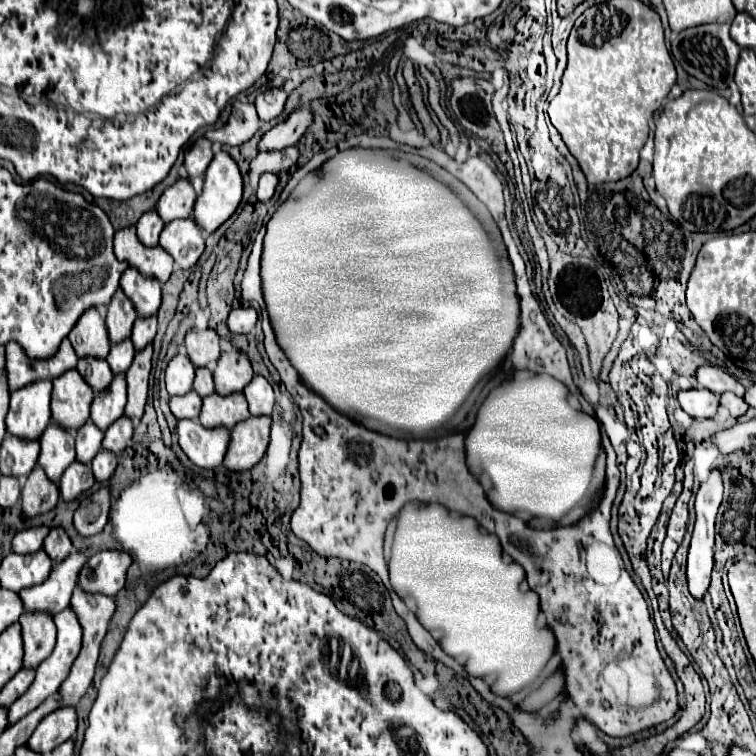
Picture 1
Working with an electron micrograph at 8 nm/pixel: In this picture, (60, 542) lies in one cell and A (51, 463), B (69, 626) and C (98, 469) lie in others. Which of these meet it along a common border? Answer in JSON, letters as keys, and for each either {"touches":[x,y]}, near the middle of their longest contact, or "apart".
{"A":"apart","B":"apart","C":"apart"}

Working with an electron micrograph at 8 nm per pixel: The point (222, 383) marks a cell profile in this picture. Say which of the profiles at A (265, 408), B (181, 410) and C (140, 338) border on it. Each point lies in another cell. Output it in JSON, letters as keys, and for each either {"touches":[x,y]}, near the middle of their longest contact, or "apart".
{"A":{"touches":[248,384]},"B":"apart","C":"apart"}

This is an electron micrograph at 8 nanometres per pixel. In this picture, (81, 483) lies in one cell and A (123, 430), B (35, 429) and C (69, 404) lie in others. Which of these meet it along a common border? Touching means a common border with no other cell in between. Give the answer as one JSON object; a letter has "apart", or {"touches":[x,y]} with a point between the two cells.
{"A":"apart","B":"apart","C":"apart"}

